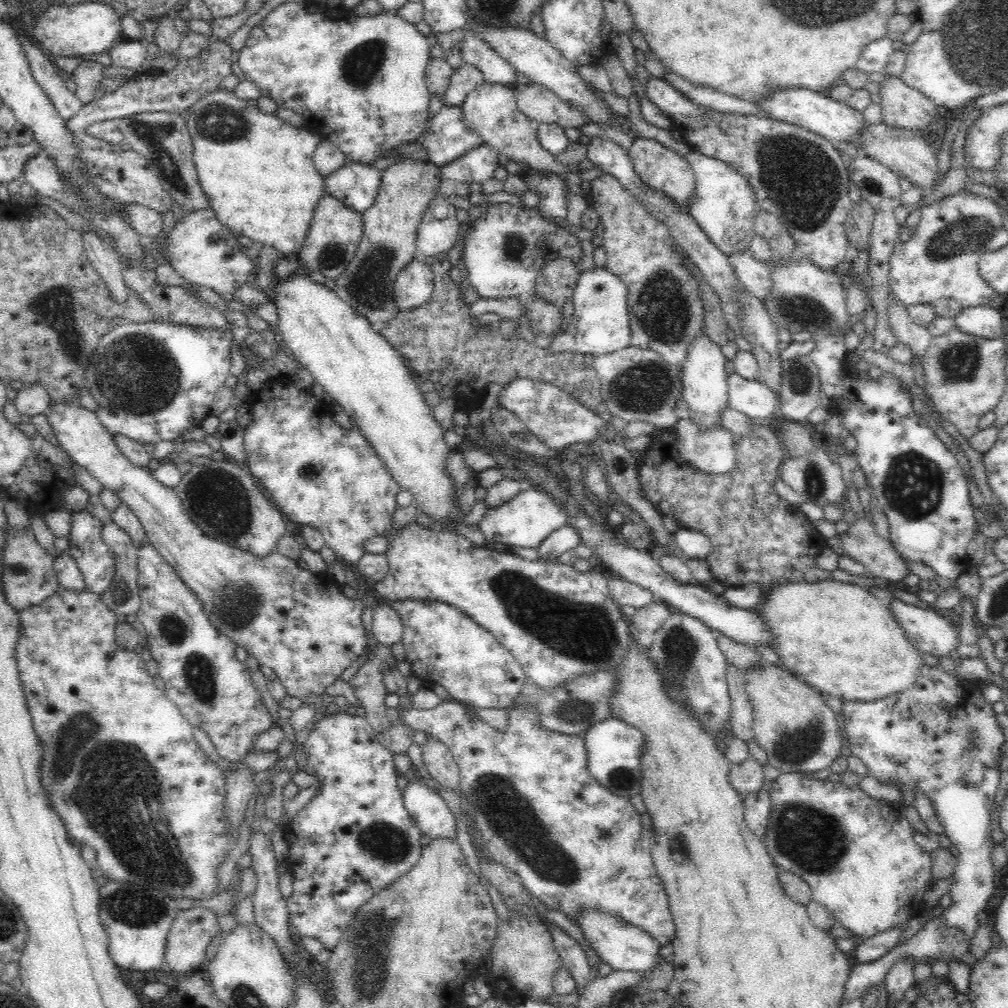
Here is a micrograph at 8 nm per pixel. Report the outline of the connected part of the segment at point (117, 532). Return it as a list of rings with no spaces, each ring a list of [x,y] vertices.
[[[114,522],[104,524],[102,539],[110,546],[117,556],[115,579],[101,600],[116,615],[137,614],[141,606],[138,579],[139,568],[137,565],[137,546],[124,529]]]

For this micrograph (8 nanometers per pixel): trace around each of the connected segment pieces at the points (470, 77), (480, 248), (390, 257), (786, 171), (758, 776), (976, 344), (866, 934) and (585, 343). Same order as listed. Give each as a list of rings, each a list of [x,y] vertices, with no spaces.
[[[466,65],[460,66],[460,68],[453,71],[450,82],[444,90],[442,96],[443,106],[461,107],[466,96],[484,83],[484,77],[478,68]]]
[[[509,203],[490,205],[484,218],[475,220],[473,225],[474,232],[466,238],[463,253],[464,264],[476,292],[481,298],[516,296],[521,308],[528,310],[533,332],[553,336],[554,332],[558,332],[562,314],[558,307],[544,303],[537,296],[534,291],[535,277],[540,269],[556,258],[570,257],[574,261],[581,259],[584,253],[578,245],[578,238],[550,224],[537,207],[518,208]]]
[[[404,157],[400,162],[382,172],[381,185],[375,201],[370,208],[361,212],[363,218],[363,237],[356,249],[355,258],[336,279],[333,290],[356,313],[365,316],[376,332],[380,332],[380,328],[389,323],[400,310],[393,299],[395,282],[398,273],[416,257],[416,252],[418,251],[416,246],[416,230],[431,200],[438,196],[440,180],[438,167],[435,164],[414,161]]]
[[[650,76],[644,85],[644,94],[652,104],[672,118],[676,130],[691,150],[725,162],[744,176],[755,192],[758,210],[770,212],[778,217],[796,241],[798,250],[816,264],[816,267],[825,271],[836,271],[838,264],[845,259],[846,248],[849,245],[845,222],[853,207],[848,197],[848,169],[845,158],[838,152],[836,144],[788,122],[772,122],[763,116],[735,116],[707,110],[694,104],[664,78]]]
[[[750,757],[745,762],[730,765],[728,782],[744,798],[762,788],[764,777],[764,767]]]
[[[954,327],[942,336],[931,338],[922,362],[926,392],[935,410],[967,440],[981,434],[977,425],[980,416],[992,411],[1004,394],[1006,356],[1004,337],[984,339]]]
[[[795,772],[781,773],[773,782],[769,795],[771,798],[771,813],[769,814],[769,825],[763,841],[777,866],[804,879],[811,888],[812,899],[818,904],[825,906],[832,913],[832,918],[836,919],[838,924],[848,930],[848,934],[860,937],[863,942],[864,940],[870,940],[872,936],[876,936],[879,932],[884,932],[894,927],[898,927],[901,933],[905,932],[910,918],[915,916],[924,906],[924,893],[936,879],[932,874],[931,853],[925,852],[914,842],[912,838],[914,830],[911,828],[911,824],[898,814],[894,804],[874,799],[866,795],[860,787],[852,789],[844,786],[840,781],[834,783],[829,779],[802,778],[800,773]]]
[[[605,268],[581,270],[573,292],[574,313],[564,334],[557,334],[550,347],[554,352],[580,352],[605,355],[630,344],[630,323],[624,283]]]

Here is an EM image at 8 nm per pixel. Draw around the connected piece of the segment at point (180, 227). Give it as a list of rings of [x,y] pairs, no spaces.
[[[213,209],[186,212],[181,223],[176,223],[167,242],[177,273],[188,283],[212,288],[224,297],[224,300],[233,300],[232,293],[236,287],[242,286],[246,278],[256,266],[255,260],[245,256],[233,235],[218,219]]]

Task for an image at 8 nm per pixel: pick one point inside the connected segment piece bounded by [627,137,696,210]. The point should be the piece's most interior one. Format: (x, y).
(662, 170)

